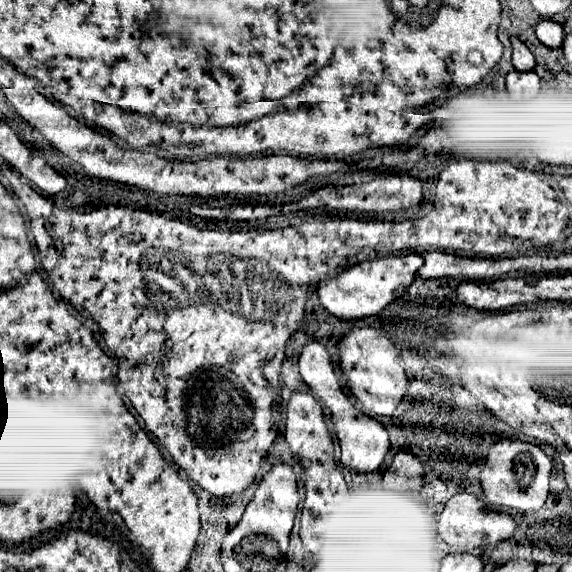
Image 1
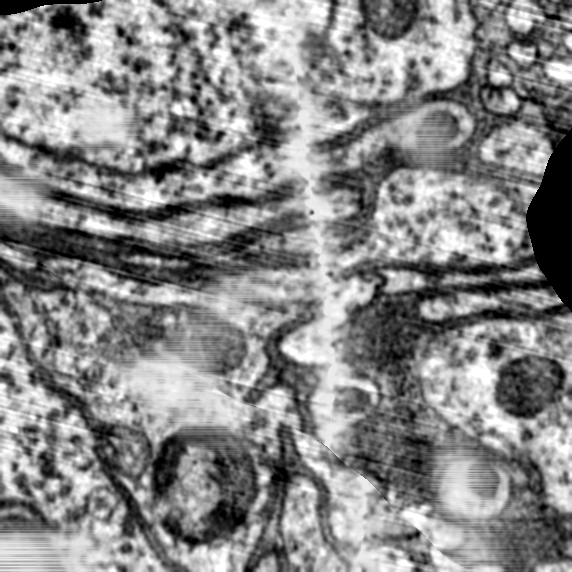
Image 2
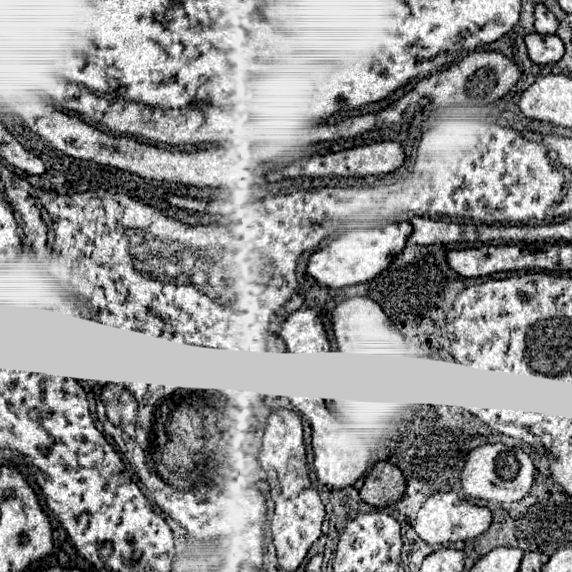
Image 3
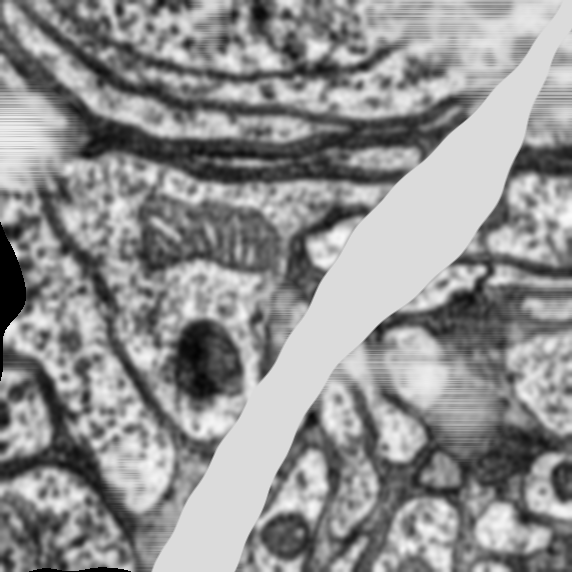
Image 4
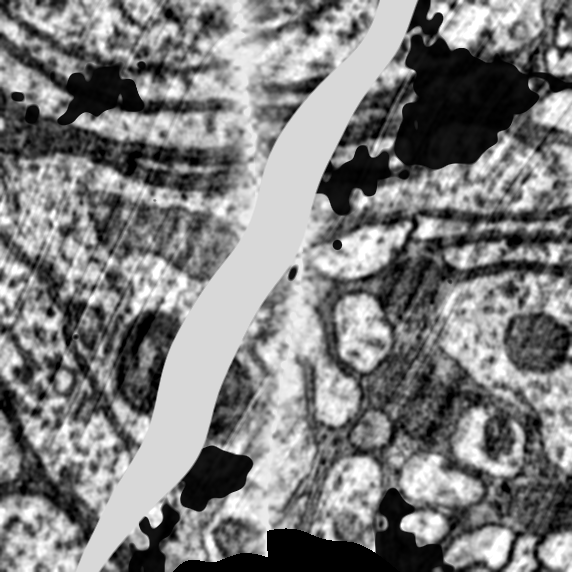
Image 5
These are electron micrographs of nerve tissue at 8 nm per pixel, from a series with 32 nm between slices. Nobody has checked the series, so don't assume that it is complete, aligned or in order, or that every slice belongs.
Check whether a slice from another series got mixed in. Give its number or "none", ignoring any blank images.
none

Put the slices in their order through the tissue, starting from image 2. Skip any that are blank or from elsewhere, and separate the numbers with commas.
2, 3, 5, 1, 4

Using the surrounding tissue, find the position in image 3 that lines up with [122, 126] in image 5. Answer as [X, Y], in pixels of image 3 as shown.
[161, 166]

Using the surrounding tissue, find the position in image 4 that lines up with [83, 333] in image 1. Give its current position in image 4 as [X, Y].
[86, 280]

